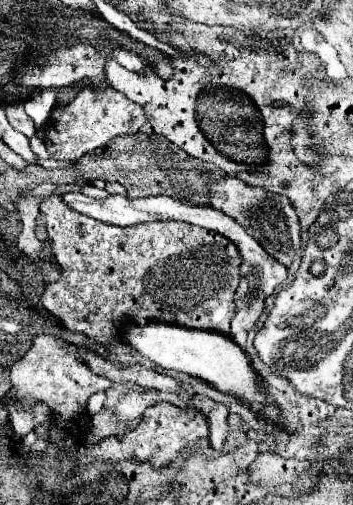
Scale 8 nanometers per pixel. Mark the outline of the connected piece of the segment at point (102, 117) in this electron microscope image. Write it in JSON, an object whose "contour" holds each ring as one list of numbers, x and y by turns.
{"contour":[[73,44,73,46,43,46,39,48,39,56,23,62,17,70,19,84,31,88,75,88,77,96,49,114,45,124,45,146,51,158,55,160,71,160,77,162,83,154,107,144,113,136,119,134,135,134,149,118,145,110,129,100,125,94,117,92,107,84,105,76,107,56,101,54,91,44]]}

